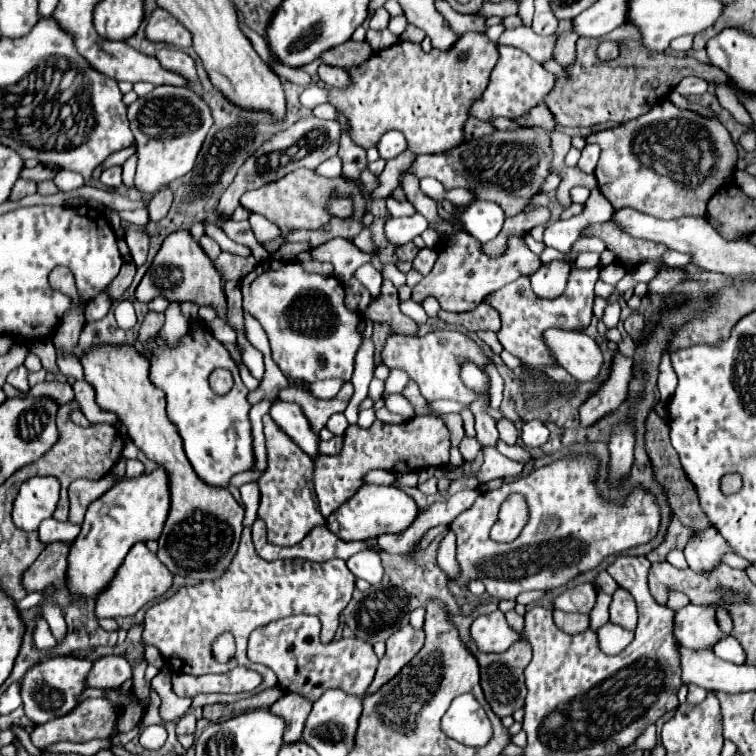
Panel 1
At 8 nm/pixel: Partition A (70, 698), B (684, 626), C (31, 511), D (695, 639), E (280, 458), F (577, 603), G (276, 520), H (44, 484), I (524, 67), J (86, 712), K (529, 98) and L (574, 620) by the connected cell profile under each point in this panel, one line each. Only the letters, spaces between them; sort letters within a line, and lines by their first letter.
A
B D
C H
E G
F
I K
J
L

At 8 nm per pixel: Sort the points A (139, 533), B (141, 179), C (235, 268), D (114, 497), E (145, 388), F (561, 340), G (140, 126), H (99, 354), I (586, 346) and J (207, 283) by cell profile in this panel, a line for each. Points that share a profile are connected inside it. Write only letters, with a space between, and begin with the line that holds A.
A D
B G
C
E H
F I
J

